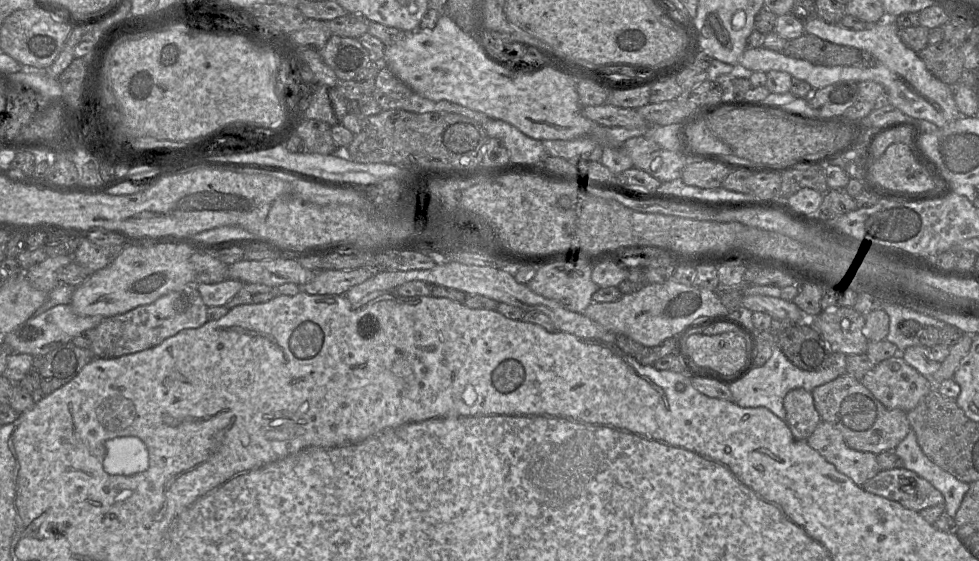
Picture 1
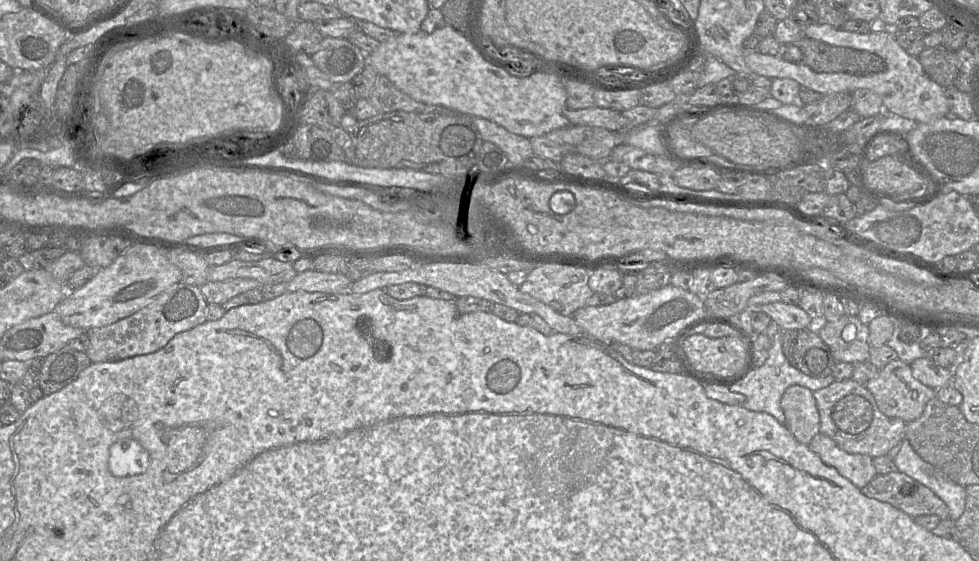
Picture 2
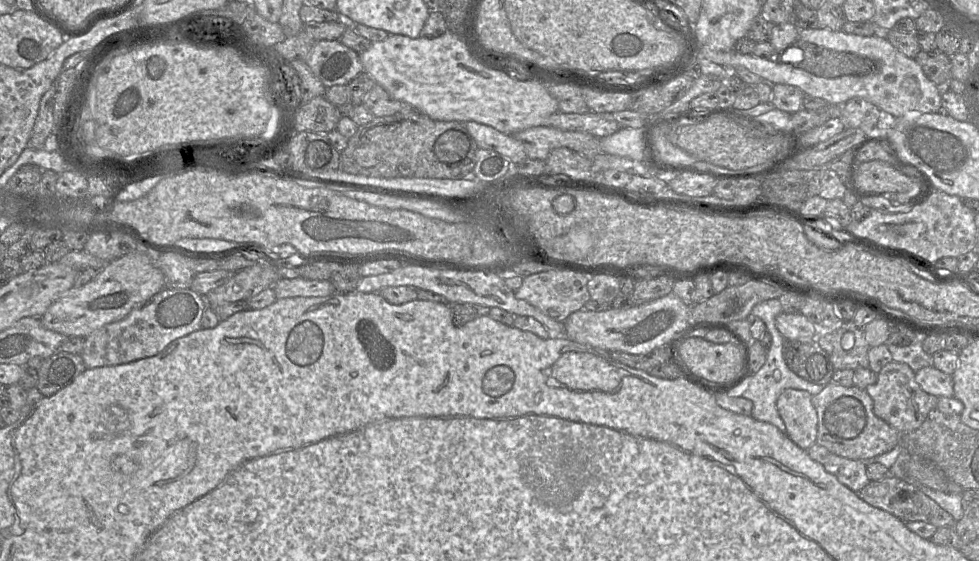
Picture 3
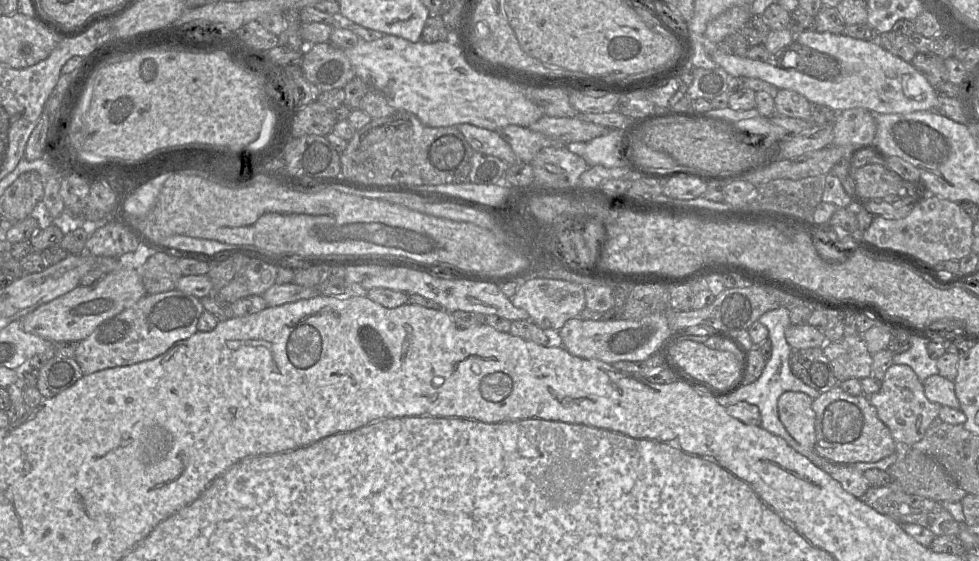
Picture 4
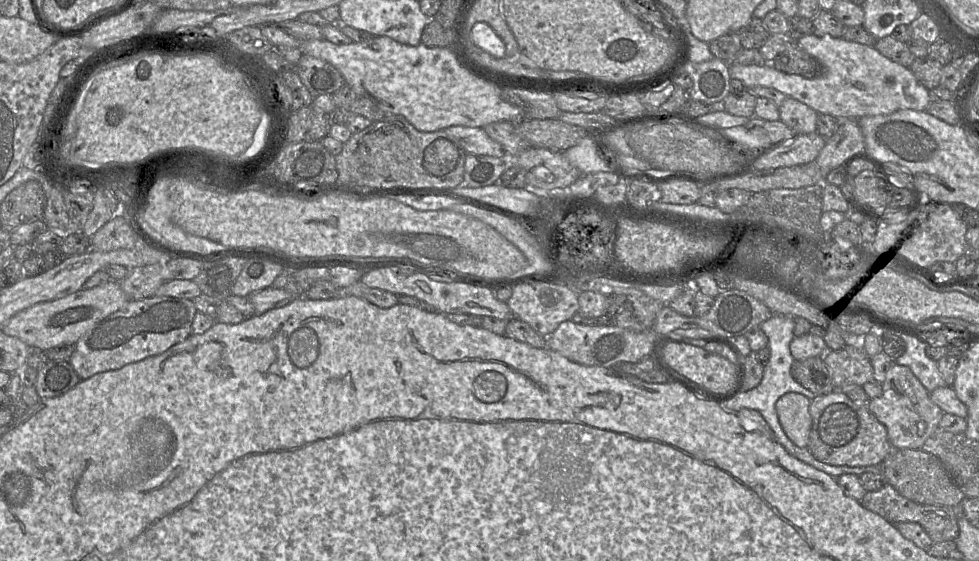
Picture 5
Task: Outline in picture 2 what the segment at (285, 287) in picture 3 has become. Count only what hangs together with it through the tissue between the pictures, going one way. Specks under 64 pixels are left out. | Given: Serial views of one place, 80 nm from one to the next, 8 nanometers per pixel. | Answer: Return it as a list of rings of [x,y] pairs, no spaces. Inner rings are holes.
[[[315,269],[297,273],[286,283],[288,292],[305,291],[325,294],[349,292],[352,282],[342,273],[321,272]]]

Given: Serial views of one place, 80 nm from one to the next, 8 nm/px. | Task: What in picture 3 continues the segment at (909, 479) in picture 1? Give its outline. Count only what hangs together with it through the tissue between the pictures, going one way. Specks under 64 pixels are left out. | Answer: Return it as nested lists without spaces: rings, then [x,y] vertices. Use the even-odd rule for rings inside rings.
[[[893,475],[879,481],[870,481],[857,495],[869,505],[884,510],[904,523],[921,521],[936,528],[953,527],[956,521],[934,500],[925,495],[917,486]]]

